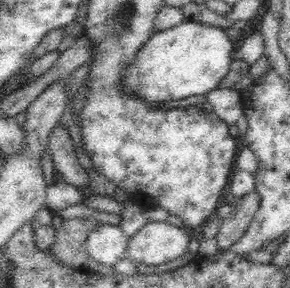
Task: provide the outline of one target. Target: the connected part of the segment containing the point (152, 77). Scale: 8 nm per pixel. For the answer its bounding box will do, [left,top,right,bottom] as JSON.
[125,19,236,103]

